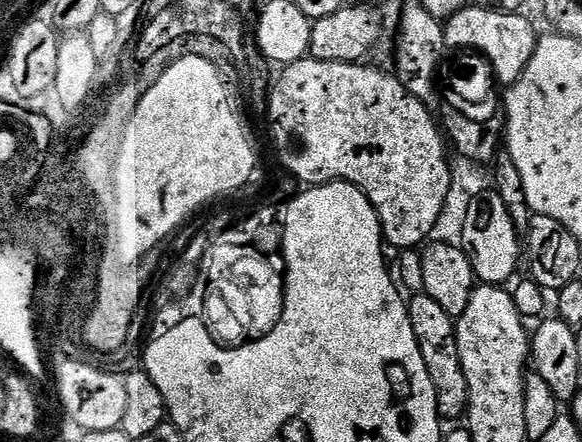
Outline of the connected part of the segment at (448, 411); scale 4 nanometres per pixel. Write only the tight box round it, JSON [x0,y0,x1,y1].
[408,293,470,421]

